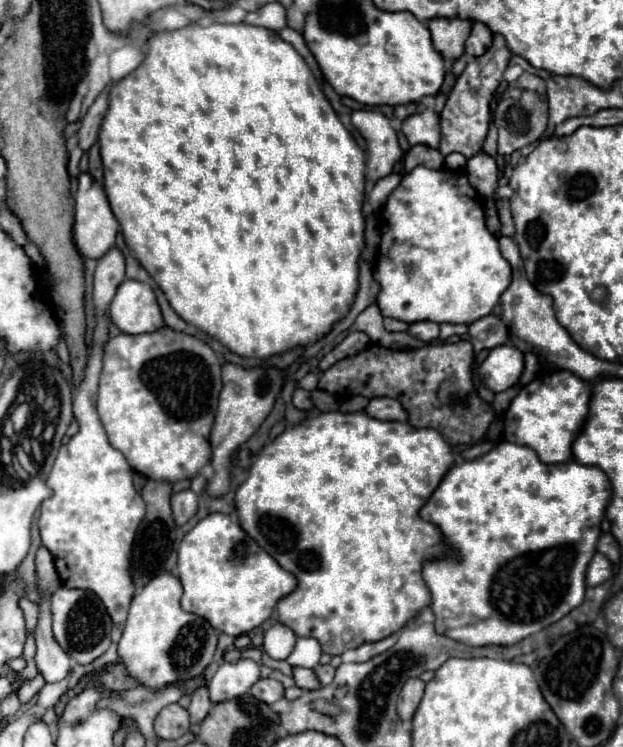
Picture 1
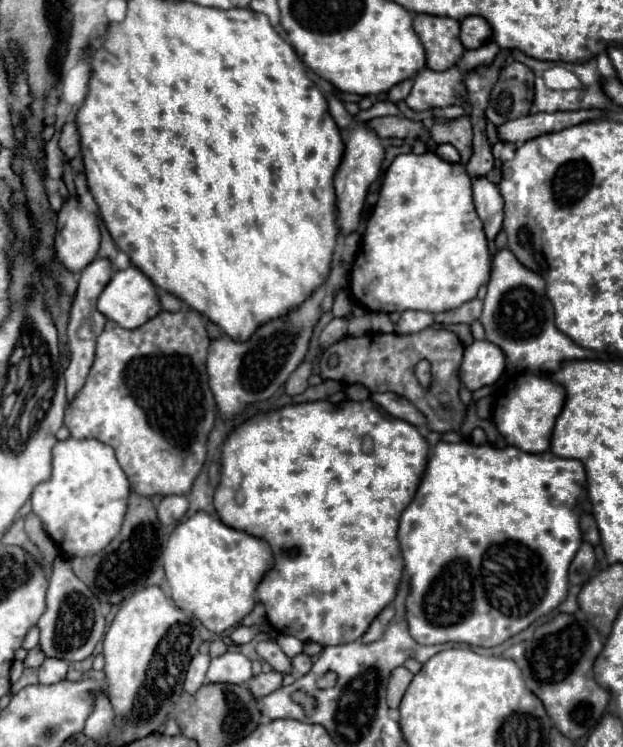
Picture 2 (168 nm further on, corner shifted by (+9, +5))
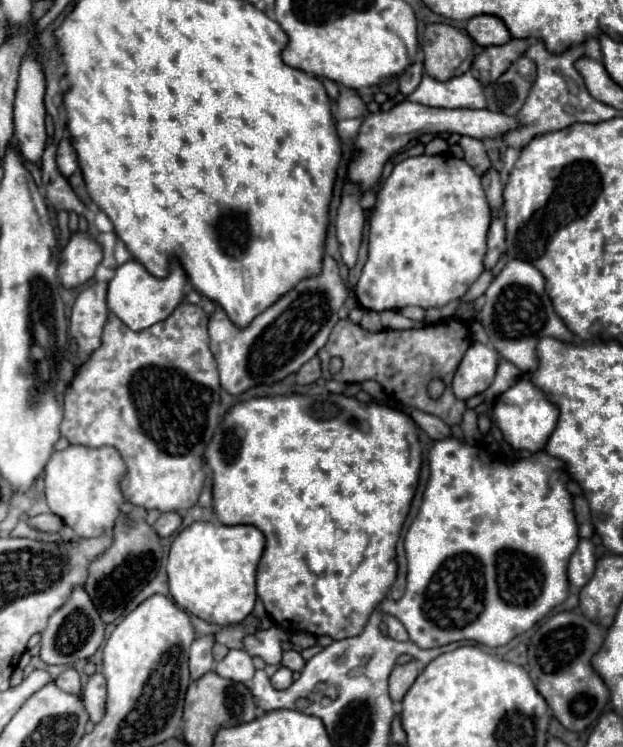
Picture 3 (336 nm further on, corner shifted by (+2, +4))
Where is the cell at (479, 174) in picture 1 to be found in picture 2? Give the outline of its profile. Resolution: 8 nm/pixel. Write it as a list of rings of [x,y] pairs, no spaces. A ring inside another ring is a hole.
[[[485,177],[473,179],[473,201],[477,215],[483,221],[483,231],[487,239],[495,239],[503,223],[503,199],[499,189]]]

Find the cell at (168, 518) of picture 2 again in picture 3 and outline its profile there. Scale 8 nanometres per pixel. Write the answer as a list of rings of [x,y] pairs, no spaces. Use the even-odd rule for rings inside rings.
[[[164,512],[164,514],[156,520],[154,528],[156,528],[156,532],[158,532],[160,538],[166,538],[166,536],[170,536],[172,532],[176,532],[176,528],[178,528],[180,524],[182,524],[182,518],[180,518],[178,512]]]

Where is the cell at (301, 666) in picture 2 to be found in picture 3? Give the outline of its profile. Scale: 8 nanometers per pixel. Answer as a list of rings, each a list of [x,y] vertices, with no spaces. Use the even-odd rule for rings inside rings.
[[[288,650],[288,652],[284,652],[284,656],[282,656],[282,666],[286,666],[286,668],[290,668],[290,670],[302,670],[304,668],[304,664],[306,664],[306,660],[302,658],[302,654],[300,652],[296,652],[296,650]]]

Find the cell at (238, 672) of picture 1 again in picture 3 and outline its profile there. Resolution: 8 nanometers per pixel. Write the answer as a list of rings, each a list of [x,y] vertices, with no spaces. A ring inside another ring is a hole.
[[[230,650],[226,658],[222,658],[216,666],[214,672],[222,678],[236,680],[236,682],[248,682],[254,676],[254,664],[252,656],[246,650]]]

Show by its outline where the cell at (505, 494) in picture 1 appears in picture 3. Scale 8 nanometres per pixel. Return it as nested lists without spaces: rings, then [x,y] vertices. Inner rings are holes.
[[[452,436],[434,442],[428,462],[430,478],[422,506],[404,538],[408,558],[406,592],[398,602],[386,598],[378,610],[400,618],[408,628],[424,628],[426,624],[426,648],[460,640],[474,640],[490,648],[504,646],[518,634],[530,630],[568,596],[568,560],[576,552],[580,536],[572,496],[566,488],[570,480],[566,464],[544,450],[528,458],[518,458],[516,462],[504,462]]]

